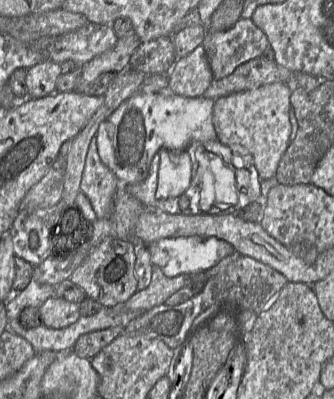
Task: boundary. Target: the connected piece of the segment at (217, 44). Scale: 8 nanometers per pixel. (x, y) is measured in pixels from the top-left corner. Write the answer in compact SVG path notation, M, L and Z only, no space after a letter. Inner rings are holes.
M245 17L226 31L206 32L202 42L214 80L230 75L241 64L260 57L268 45L266 34L251 18Z

